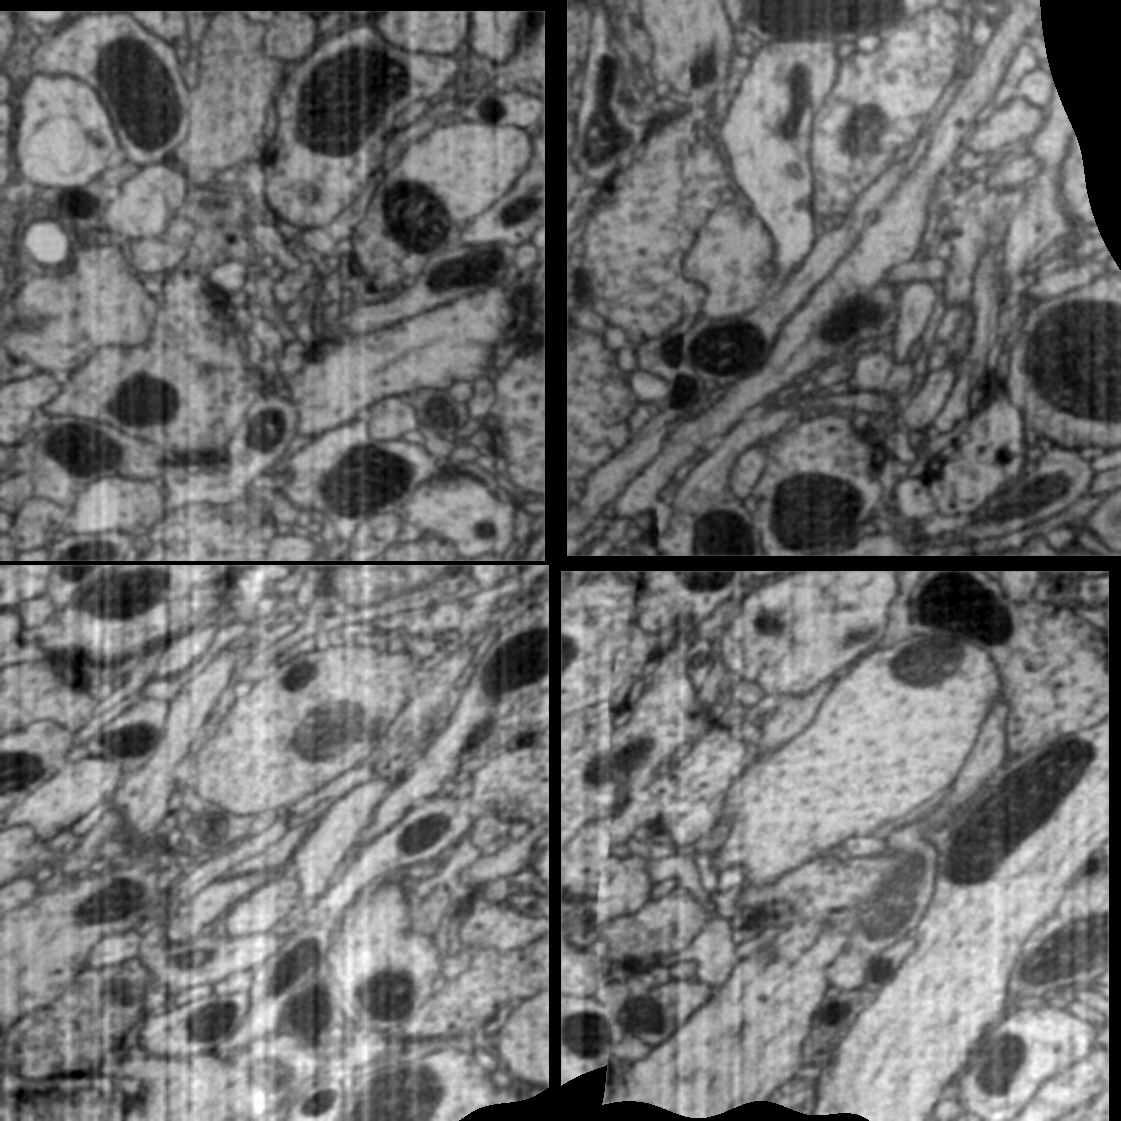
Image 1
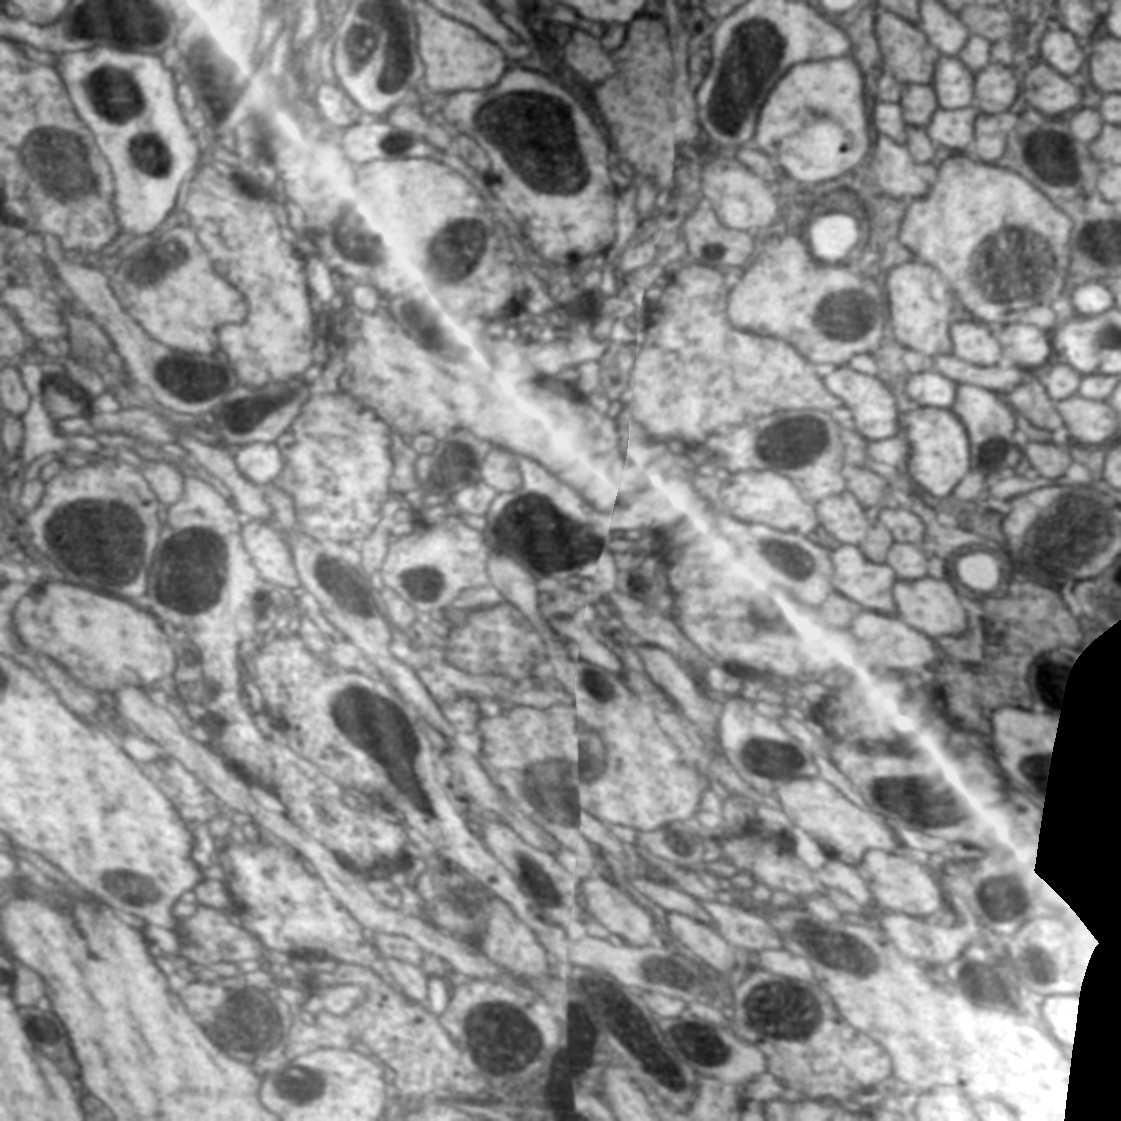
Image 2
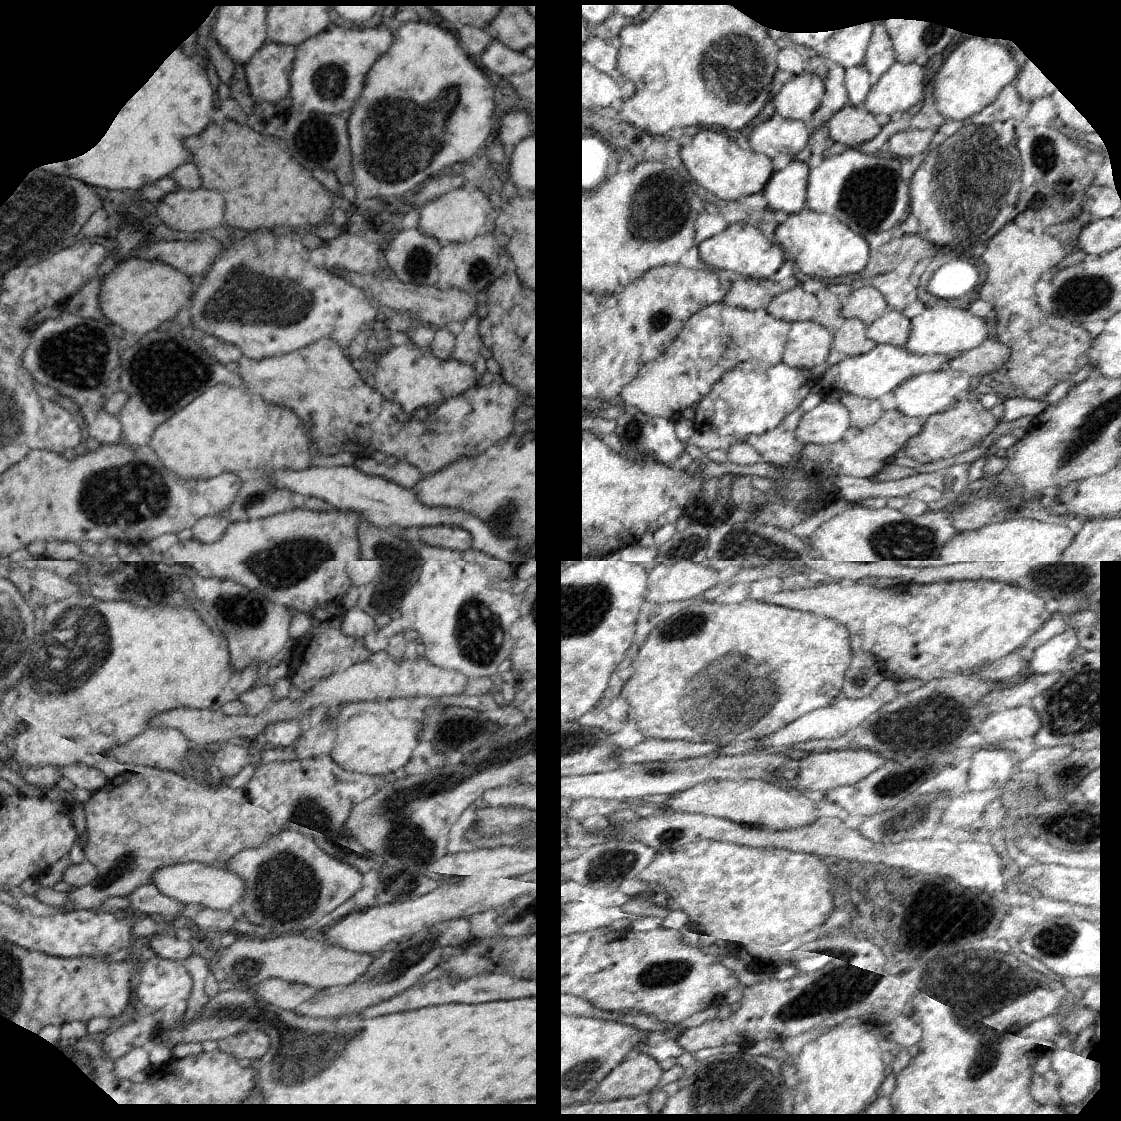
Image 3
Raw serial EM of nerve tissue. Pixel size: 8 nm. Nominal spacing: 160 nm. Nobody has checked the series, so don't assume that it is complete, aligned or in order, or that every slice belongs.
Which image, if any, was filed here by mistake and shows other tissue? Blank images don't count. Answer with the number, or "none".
none

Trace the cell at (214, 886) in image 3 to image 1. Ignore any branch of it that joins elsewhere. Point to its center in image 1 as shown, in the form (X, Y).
(916, 303)

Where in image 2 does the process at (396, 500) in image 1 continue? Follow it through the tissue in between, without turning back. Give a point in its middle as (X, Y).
(548, 530)

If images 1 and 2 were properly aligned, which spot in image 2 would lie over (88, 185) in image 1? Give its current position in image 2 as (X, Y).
(791, 183)

